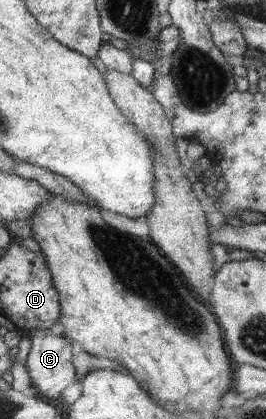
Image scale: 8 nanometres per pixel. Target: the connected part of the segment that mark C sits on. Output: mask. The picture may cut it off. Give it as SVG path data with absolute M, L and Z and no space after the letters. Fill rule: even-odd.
M49 329L30 335L31 348L25 368L40 399L58 399L62 389L74 383L74 367L70 363L70 339L52 334Z

